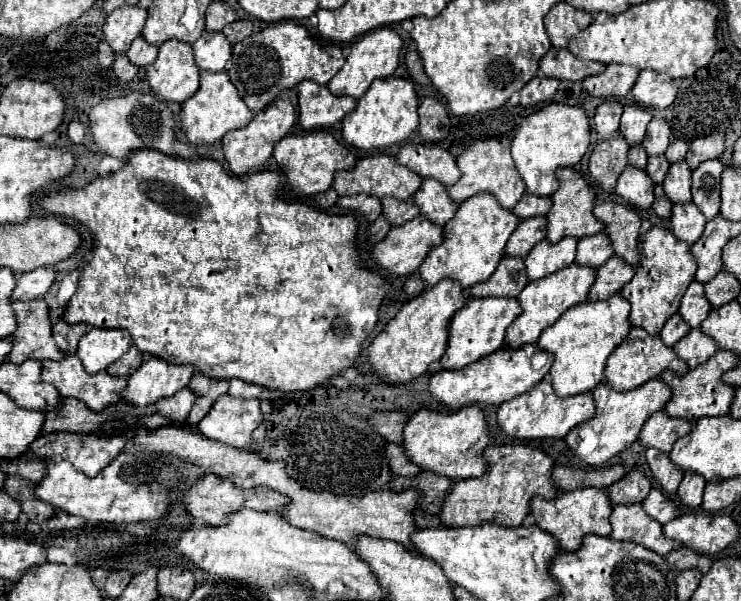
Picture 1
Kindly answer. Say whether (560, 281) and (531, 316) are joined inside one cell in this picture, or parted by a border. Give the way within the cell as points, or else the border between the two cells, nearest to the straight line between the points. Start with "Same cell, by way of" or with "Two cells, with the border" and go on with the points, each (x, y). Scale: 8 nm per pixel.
Same cell, by way of (539, 296), (535, 312)

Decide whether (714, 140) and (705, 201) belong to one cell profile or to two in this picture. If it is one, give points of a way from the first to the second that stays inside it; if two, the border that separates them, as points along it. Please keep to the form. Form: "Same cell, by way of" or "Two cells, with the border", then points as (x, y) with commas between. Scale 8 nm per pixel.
Two cells, with the border (692, 171), (694, 171), (694, 169), (697, 169), (703, 162), (720, 159)

